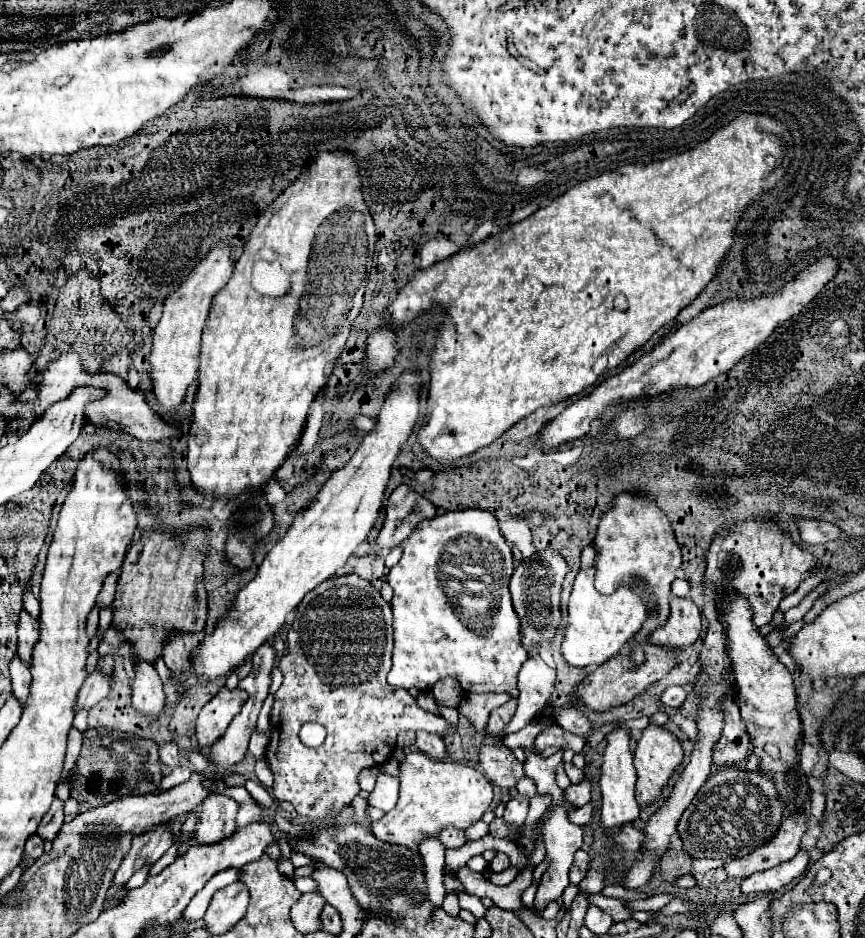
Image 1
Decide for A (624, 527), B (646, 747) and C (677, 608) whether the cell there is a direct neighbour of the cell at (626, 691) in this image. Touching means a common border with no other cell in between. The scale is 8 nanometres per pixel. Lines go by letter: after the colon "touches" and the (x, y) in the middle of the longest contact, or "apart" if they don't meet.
A: touches (643, 653)
B: apart
C: touches (663, 645)

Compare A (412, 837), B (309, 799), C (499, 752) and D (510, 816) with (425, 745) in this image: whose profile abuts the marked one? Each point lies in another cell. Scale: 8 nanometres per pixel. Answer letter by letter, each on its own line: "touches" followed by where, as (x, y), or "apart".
A: touches (431, 757)
B: touches (427, 732)
C: apart
D: apart

